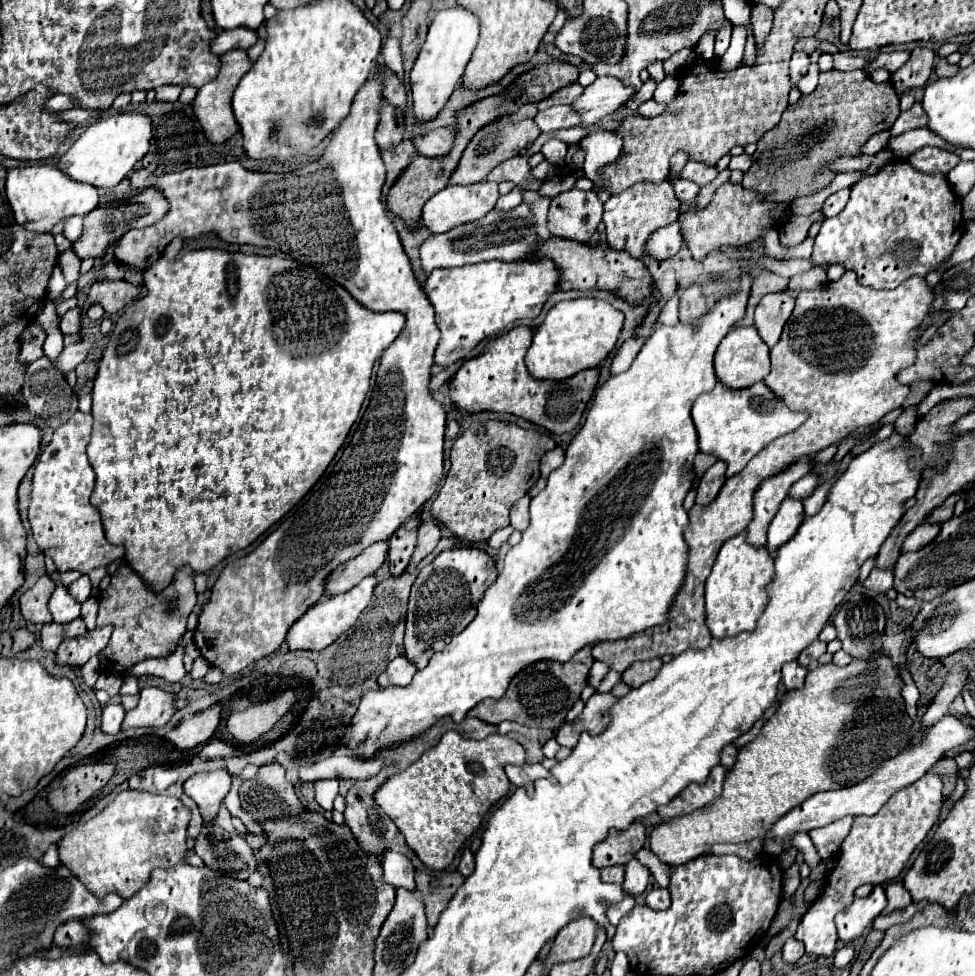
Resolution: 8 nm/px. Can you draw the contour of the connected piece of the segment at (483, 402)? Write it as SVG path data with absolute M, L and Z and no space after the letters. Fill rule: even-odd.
M514 326L502 336L490 340L478 356L466 360L456 372L450 382L450 396L464 414L482 410L508 412L530 420L554 434L570 432L580 422L582 412L586 410L586 404L594 394L600 372L598 368L588 368L560 382L536 380L530 376L524 362L530 342L532 330L528 326Z

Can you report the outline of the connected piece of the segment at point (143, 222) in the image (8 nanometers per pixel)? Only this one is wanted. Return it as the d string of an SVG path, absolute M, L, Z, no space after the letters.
M154 186L146 188L144 192L128 198L128 200L112 200L108 204L102 204L94 208L88 216L84 216L84 234L74 242L74 252L80 260L88 256L102 256L116 238L124 236L132 228L146 228L156 224L160 218L168 214L168 200L162 196L162 192Z

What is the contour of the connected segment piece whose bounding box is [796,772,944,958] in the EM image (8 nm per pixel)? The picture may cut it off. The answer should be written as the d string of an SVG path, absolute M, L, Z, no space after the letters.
M926 772L920 780L916 780L912 786L902 788L896 792L874 816L856 816L850 834L842 842L838 854L834 858L834 868L824 880L822 892L812 902L808 912L800 918L796 940L800 940L806 946L806 954L814 958L830 958L836 950L836 926L834 916L848 908L854 900L854 890L862 884L884 884L888 880L894 880L908 864L912 852L916 846L926 838L926 834L932 830L932 826L938 822L938 814L942 810L944 796L942 796L942 778Z

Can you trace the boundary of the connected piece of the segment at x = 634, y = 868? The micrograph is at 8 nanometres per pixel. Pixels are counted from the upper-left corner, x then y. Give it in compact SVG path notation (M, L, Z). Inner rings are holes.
M632 858L628 864L626 864L626 878L624 878L624 888L628 888L630 896L636 896L636 894L642 894L646 884L648 884L648 878L650 878L650 872L644 864L640 864L636 858Z

